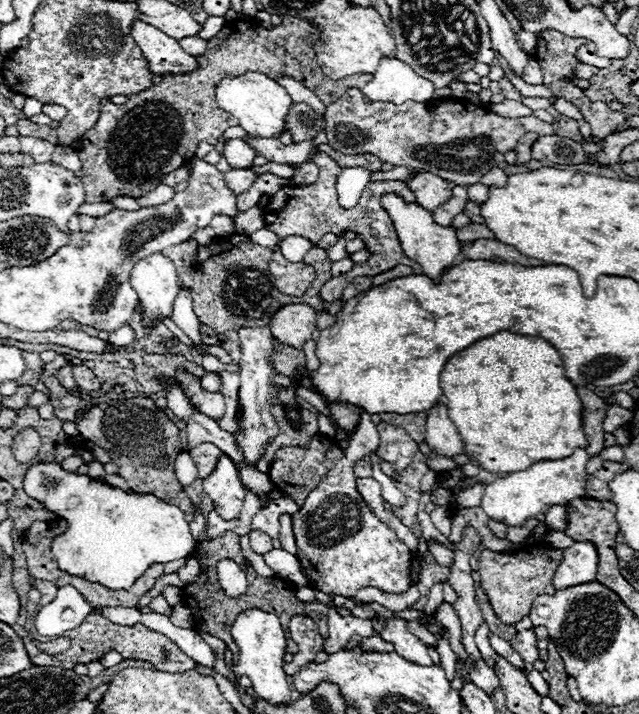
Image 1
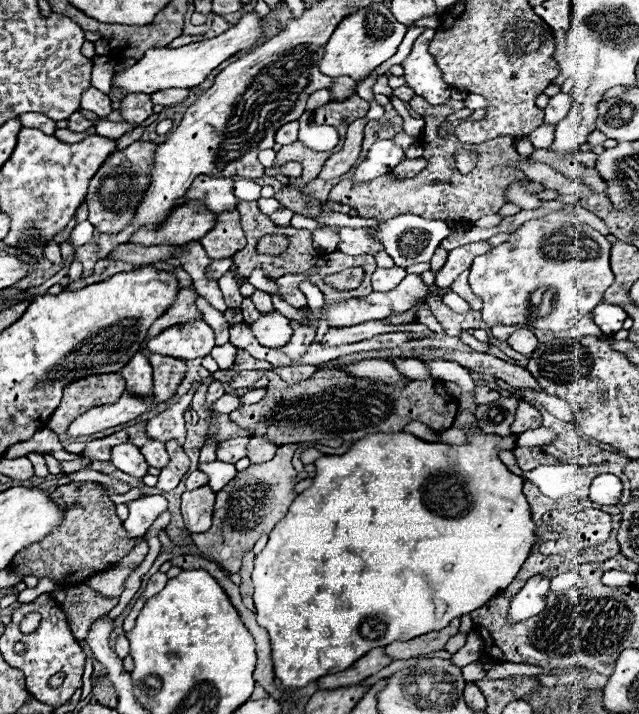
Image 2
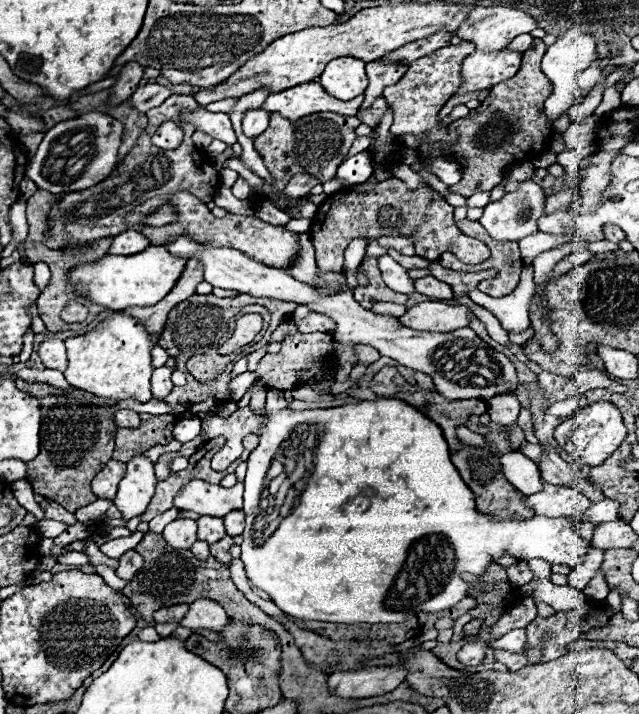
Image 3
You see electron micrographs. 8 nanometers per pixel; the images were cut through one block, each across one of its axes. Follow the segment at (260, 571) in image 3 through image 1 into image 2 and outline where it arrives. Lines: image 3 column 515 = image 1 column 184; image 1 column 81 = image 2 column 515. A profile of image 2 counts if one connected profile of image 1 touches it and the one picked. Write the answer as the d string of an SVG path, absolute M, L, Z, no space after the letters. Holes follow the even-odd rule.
M476 418L472 430L481 432L468 435L468 442L462 446L424 442L406 432L372 434L352 444L352 448L342 456L322 456L314 462L316 476L312 486L296 496L286 518L280 520L280 524L276 524L266 548L262 550L260 556L254 558L254 570L252 570L258 624L268 632L272 646L274 674L286 690L306 688L308 684L316 682L322 676L342 672L344 668L350 668L356 660L360 660L360 656L364 656L376 646L388 646L392 640L412 640L412 636L440 630L452 618L460 618L484 606L490 598L502 592L516 578L518 570L528 558L532 544L536 542L536 524L530 518L528 502L522 494L524 480L512 474L498 456L500 448L502 450L516 448L516 436L502 438L502 436L486 434L479 427Z

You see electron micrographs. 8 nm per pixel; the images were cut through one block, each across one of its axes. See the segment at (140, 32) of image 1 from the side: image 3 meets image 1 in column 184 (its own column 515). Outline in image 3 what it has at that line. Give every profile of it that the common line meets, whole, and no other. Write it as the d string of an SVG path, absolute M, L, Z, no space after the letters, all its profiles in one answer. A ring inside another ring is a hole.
M472 52L462 64L462 84L456 94L468 94L492 88L494 84L512 78L520 68L520 52Z

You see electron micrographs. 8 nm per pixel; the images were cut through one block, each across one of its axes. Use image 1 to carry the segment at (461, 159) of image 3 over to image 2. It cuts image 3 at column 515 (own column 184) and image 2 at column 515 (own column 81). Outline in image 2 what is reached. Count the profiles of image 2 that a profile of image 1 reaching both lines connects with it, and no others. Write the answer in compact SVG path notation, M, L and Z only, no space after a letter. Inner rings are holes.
M414 96L410 100L412 110L416 110L426 120L422 144L424 144L424 148L428 148L430 166L424 168L424 172L416 174L414 178L396 178L392 172L388 172L388 174L382 174L380 178L374 178L358 188L352 186L352 180L342 180L330 190L328 202L348 204L350 208L356 208L360 216L380 218L380 220L390 220L390 218L396 218L400 214L416 214L416 216L424 216L426 220L458 218L458 220L472 220L474 222L486 214L496 214L506 204L504 192L506 192L508 184L526 178L520 170L514 170L512 166L508 166L510 162L522 158L514 148L514 138L512 136L498 136L498 138L482 142L482 144L462 144L454 138L444 142L438 136L438 126L444 122L444 117L446 119L450 114L465 107L464 101L451 98L444 104L445 112L440 106L428 104L420 96ZM458 148L472 148L480 154L480 160L470 174L460 174L456 170L454 152Z

